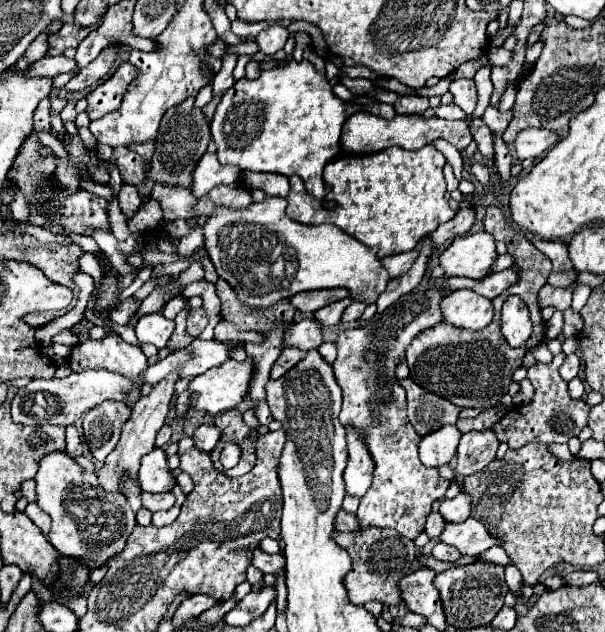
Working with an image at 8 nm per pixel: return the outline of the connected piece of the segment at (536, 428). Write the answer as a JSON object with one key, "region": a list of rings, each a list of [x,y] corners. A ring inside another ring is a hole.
{"region":[[[559,352],[553,356],[549,364],[533,364],[529,368],[527,378],[535,386],[535,396],[529,404],[513,408],[507,416],[503,416],[495,426],[495,434],[499,442],[507,442],[509,448],[521,448],[525,444],[567,444],[569,438],[577,436],[587,426],[589,406],[583,400],[575,400],[567,392],[567,382],[559,376],[559,366],[563,364],[565,354]]]}

